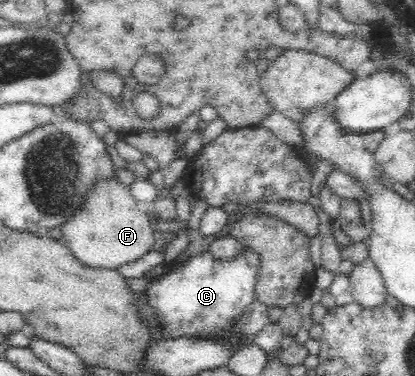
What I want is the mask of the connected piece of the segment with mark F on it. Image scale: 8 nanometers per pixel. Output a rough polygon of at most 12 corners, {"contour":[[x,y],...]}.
{"contour":[[111,177],[60,225],[87,267],[117,269],[151,250],[144,204]]}

